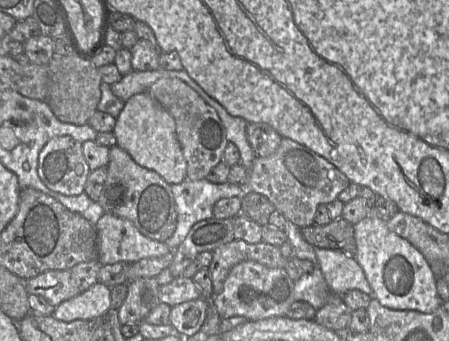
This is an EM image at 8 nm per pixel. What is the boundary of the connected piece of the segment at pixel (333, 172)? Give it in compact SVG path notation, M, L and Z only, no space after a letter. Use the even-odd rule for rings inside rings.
M282 137L272 155L254 158L248 170L247 191L264 195L288 221L304 228L315 223L319 204L334 201L350 184L351 180L326 158L296 141Z

